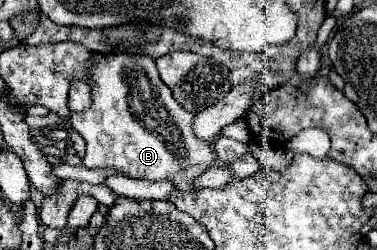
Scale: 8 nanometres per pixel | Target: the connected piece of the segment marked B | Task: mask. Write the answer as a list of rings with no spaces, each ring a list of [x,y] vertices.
[[[95,55],[95,67],[91,71],[91,91],[93,91],[93,107],[87,113],[71,113],[68,120],[64,120],[53,113],[45,117],[25,116],[25,122],[30,128],[42,129],[54,124],[69,125],[85,139],[85,157],[83,165],[97,169],[113,169],[125,177],[147,179],[147,181],[171,181],[177,191],[181,193],[197,193],[199,189],[193,181],[207,171],[215,161],[215,151],[209,141],[199,139],[193,133],[193,113],[185,111],[177,99],[171,95],[169,87],[161,81],[157,73],[157,65],[153,59],[145,55]]]

